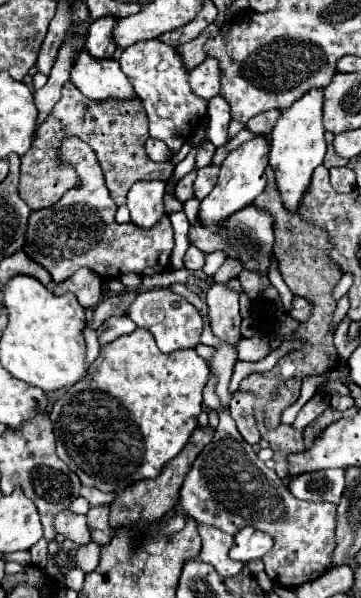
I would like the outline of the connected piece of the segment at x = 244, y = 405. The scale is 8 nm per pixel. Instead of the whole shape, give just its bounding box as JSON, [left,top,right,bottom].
[229,391,261,445]

